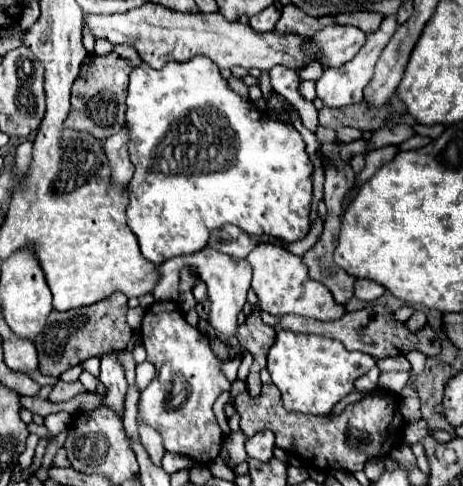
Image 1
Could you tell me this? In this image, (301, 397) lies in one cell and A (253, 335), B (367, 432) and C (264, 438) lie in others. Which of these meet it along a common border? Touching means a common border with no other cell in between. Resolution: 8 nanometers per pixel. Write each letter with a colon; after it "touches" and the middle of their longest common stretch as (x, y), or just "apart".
A: touches (270, 349)
B: touches (294, 411)
C: apart

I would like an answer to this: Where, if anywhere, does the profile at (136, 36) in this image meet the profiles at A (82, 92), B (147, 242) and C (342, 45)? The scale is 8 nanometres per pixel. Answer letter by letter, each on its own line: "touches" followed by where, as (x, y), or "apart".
A: touches (132, 48)
B: touches (183, 61)
C: touches (303, 51)

